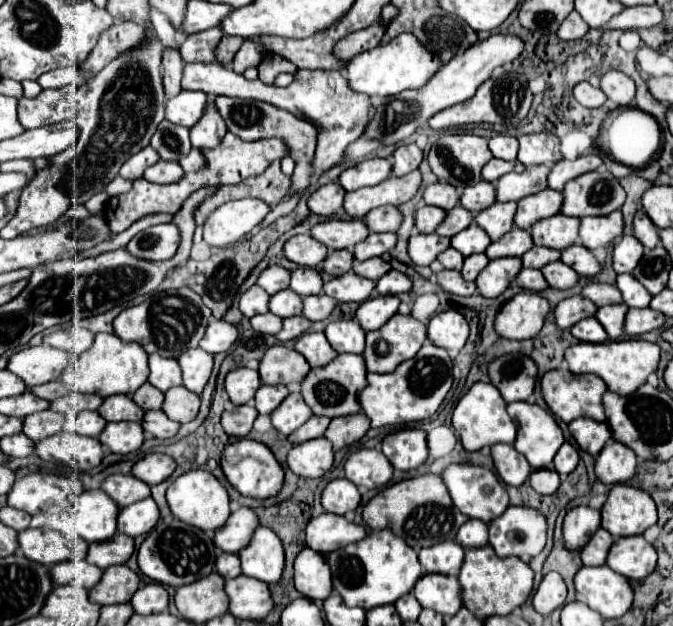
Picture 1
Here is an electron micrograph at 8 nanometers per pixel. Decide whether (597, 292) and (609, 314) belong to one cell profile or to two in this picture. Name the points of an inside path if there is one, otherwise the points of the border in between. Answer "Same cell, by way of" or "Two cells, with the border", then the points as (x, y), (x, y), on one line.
Two cells, with the border (599, 308), (603, 307), (604, 305), (615, 305), (623, 302)

